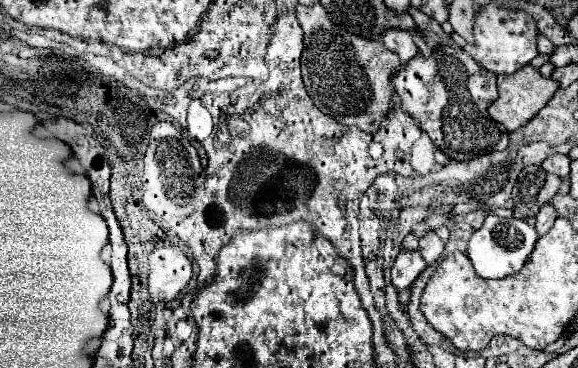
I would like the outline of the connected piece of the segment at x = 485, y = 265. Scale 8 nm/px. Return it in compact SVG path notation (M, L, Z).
M487 216L483 226L473 232L473 236L469 240L467 256L473 262L473 268L481 278L505 278L509 274L515 274L521 270L521 266L529 258L535 242L537 242L535 228L525 224L523 220Z

